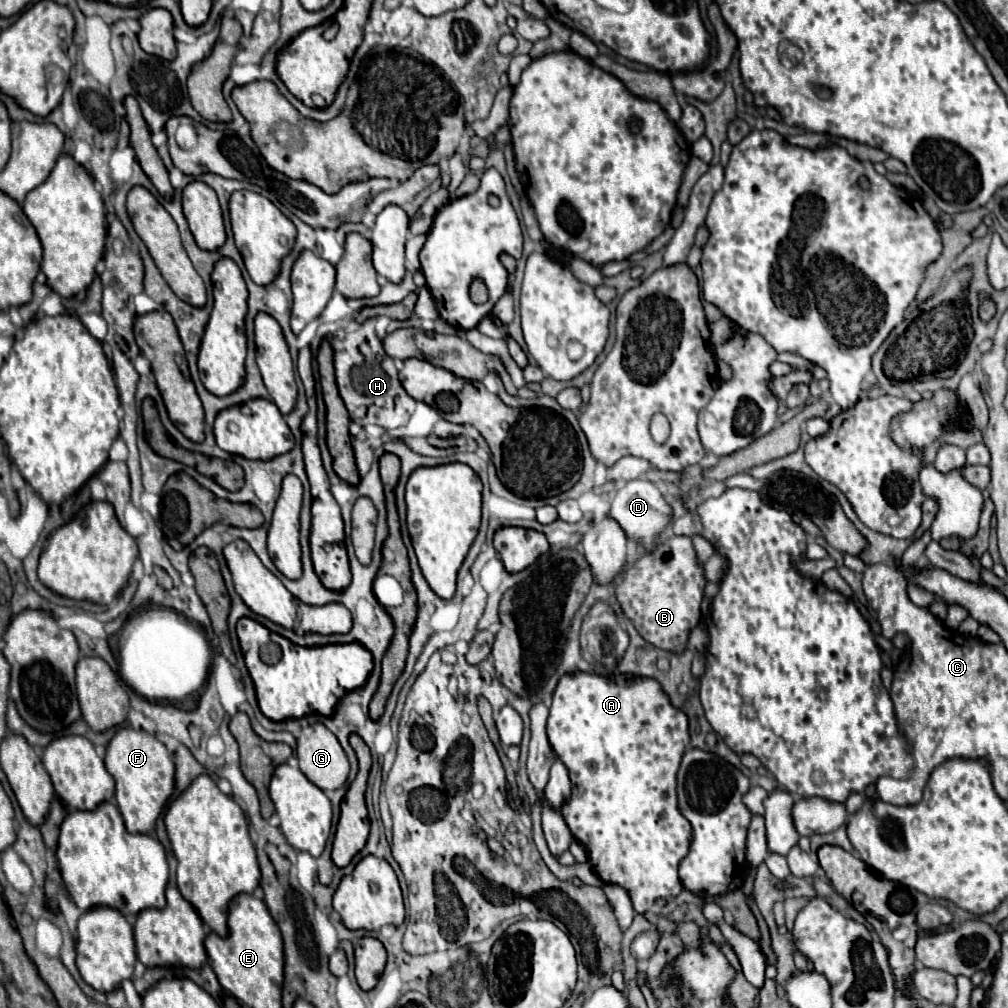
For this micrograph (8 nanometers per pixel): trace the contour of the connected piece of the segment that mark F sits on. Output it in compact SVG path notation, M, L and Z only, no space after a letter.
M122 728L110 740L104 762L106 762L106 770L116 780L116 800L128 832L132 834L154 832L156 820L174 792L176 770L174 770L172 754L154 734L148 734L144 730L134 730L134 728Z

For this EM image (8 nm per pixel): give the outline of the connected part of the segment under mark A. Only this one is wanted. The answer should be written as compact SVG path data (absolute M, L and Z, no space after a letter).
M574 672L564 674L556 684L548 716L548 740L566 764L572 782L572 796L560 812L572 836L586 848L594 874L606 884L626 888L638 914L652 910L658 898L676 898L682 892L678 864L690 848L690 822L682 818L676 804L676 772L690 744L686 714L670 704L654 678L618 674L610 680Z

